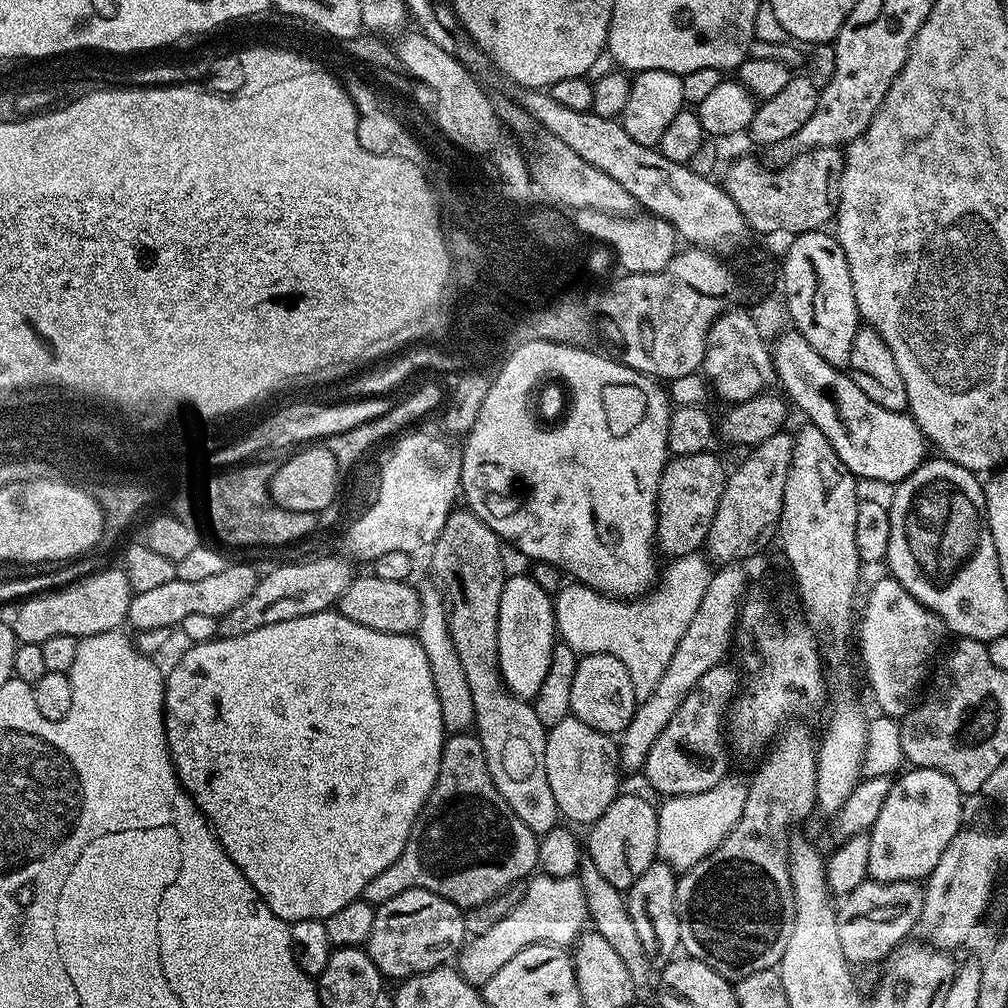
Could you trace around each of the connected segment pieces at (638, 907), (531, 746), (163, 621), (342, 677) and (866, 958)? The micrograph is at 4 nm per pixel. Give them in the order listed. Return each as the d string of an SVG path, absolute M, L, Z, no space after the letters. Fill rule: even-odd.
M657 862L651 864L646 874L642 874L642 878L638 878L638 882L634 882L626 892L628 913L634 922L634 930L638 930L638 938L656 970L663 970L681 951L680 919L676 909L677 879L677 873L669 864Z
M466 508L453 509L448 515L435 543L430 549L430 566L434 576L433 583L440 588L448 617L448 636L454 642L454 654L462 662L462 671L470 685L470 695L474 698L476 723L474 734L482 742L486 754L488 773L492 775L494 786L502 798L522 818L522 822L537 834L557 827L561 819L550 781L546 779L546 742L548 734L542 722L538 722L535 707L525 697L515 696L504 684L498 662L498 614L500 613L502 590L506 579L502 558L502 541L496 532L490 530L481 519Z
M229 563L226 570L219 574L213 574L211 578L199 580L199 582L182 582L171 580L155 590L135 593L130 602L127 623L133 624L137 633L159 628L175 629L190 614L210 614L214 617L221 617L234 606L246 602L250 594L254 594L254 586L258 579L258 572L255 572L248 564Z
M329 610L290 618L290 622L274 622L274 626L262 626L258 630L250 630L250 634L220 636L204 644L192 644L189 649L166 672L166 742L180 785L208 819L222 850L226 850L234 866L246 874L250 886L258 890L266 906L270 906L273 914L283 920L324 920L342 910L342 906L361 899L366 882L370 882L374 874L382 874L382 870L402 854L414 822L419 820L424 804L434 790L434 782L440 776L446 729L442 722L442 706L438 706L438 690L434 690L434 676L430 674L430 662L426 662L426 652L422 650L419 639L412 634L370 630L370 626L350 622L350 618L338 610Z
M869 878L862 886L849 892L839 901L836 914L838 938L848 963L859 966L891 957L911 937L908 935L917 931L923 901L923 887L914 880L879 884Z

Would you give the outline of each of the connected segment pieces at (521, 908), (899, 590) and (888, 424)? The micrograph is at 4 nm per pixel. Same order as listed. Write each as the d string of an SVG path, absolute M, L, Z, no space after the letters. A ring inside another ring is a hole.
M536 874L528 880L526 898L487 934L473 936L458 956L458 970L474 985L482 986L522 950L535 944L575 945L589 923L586 894L576 876L553 878Z
M885 578L880 580L868 592L868 601L863 601L862 615L858 620L858 640L860 636L860 660L864 663L864 676L868 679L868 688L876 699L876 704L885 716L900 718L908 711L910 704L908 699L916 692L920 683L925 683L929 675L928 663L940 644L940 639L946 636L944 623L930 611L914 594L910 594L898 581Z
M787 331L770 348L775 379L784 387L783 395L804 411L803 419L830 438L834 454L846 462L857 478L895 486L924 463L930 445L908 412L882 410L878 402L870 402L847 371L830 366L800 332Z

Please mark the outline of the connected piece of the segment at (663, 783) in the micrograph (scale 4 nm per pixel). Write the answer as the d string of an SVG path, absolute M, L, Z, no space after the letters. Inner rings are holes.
M725 662L714 666L714 670L706 670L706 674L698 678L698 686L690 690L686 702L678 706L674 718L666 722L662 734L654 738L654 746L650 746L642 776L648 779L654 791L661 792L661 797L698 794L718 786L729 775L730 748L726 743L726 717L732 701L738 696L737 669L732 669L730 664Z

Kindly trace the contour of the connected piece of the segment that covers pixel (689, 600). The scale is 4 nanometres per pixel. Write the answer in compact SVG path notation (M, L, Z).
M700 552L678 556L669 559L667 563L668 569L665 572L663 569L662 572L662 576L665 576L664 580L662 578L643 598L628 601L606 596L579 582L570 582L560 589L554 600L559 639L580 656L606 653L618 658L622 666L626 666L630 674L630 682L634 682L634 694L640 702L650 698L650 694L654 694L654 686L658 686L666 665L674 655L674 650L678 650L678 642L682 642L682 634L686 634L686 626L690 626L690 618L698 614L698 602L702 602L702 594L706 594L706 586L714 571L709 557Z

